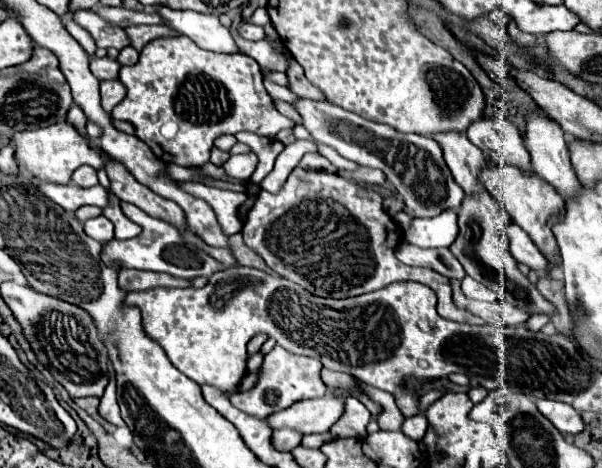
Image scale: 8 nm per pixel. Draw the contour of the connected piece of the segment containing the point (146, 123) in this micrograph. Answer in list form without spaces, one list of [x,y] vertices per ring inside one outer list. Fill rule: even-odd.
[[[157,38],[151,40],[141,52],[139,62],[133,66],[123,66],[119,72],[119,80],[127,88],[125,102],[113,108],[115,120],[125,120],[133,124],[135,136],[145,142],[155,156],[163,162],[179,164],[183,168],[201,168],[209,162],[209,150],[213,140],[221,134],[237,134],[241,130],[249,130],[260,136],[275,138],[283,128],[293,128],[295,124],[277,112],[273,100],[269,98],[263,86],[263,74],[259,64],[245,54],[215,54],[199,48],[189,38]],[[173,122],[177,124],[177,132],[173,138],[165,138],[161,128]]]

